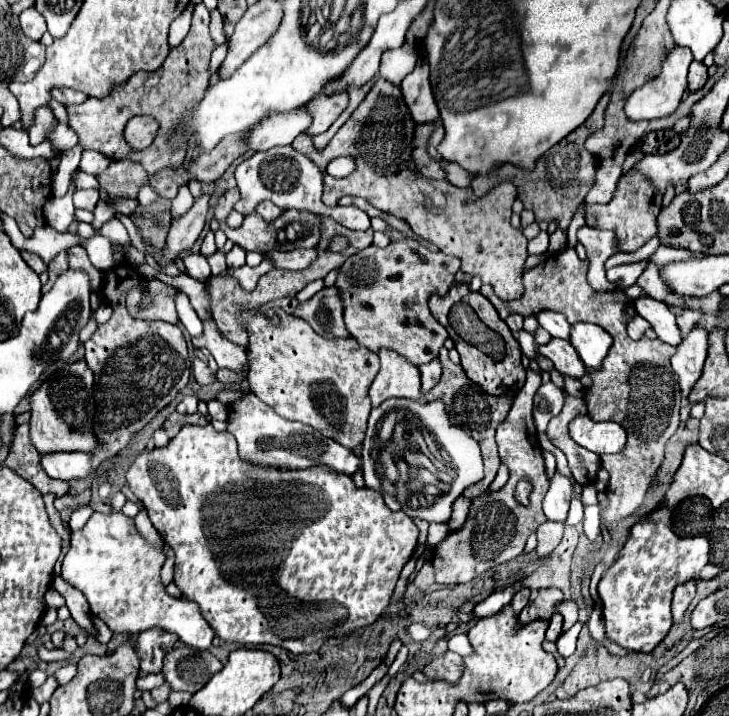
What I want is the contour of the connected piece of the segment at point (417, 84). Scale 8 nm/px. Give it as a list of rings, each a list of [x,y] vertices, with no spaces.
[[[419,59],[415,71],[403,79],[401,93],[415,123],[435,123],[439,119],[439,111],[429,83],[427,59]]]

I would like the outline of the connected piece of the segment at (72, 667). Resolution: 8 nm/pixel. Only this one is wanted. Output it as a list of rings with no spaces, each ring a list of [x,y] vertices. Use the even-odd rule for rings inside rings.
[[[67,663],[67,665],[63,665],[63,667],[55,673],[55,677],[59,679],[61,685],[65,685],[65,683],[69,683],[69,681],[75,677],[75,673],[77,673],[77,665],[75,665],[75,663]]]

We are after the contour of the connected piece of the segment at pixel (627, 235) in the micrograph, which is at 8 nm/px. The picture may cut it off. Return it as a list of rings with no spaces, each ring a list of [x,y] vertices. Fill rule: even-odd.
[[[635,167],[629,169],[619,177],[617,189],[613,193],[613,199],[605,205],[587,205],[587,225],[597,229],[609,229],[617,233],[619,237],[619,249],[621,251],[635,251],[641,245],[645,245],[651,237],[655,237],[655,219],[661,209],[663,193],[651,185],[651,181],[637,171]]]

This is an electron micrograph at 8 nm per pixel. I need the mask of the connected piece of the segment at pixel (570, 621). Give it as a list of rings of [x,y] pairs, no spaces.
[[[561,601],[555,609],[557,613],[561,613],[565,617],[565,623],[563,623],[563,631],[571,629],[575,623],[577,623],[577,603],[575,601]]]

